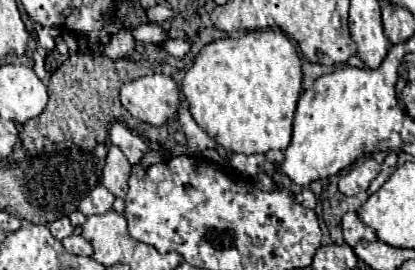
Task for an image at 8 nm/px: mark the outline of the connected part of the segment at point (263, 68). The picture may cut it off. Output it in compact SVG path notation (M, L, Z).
M274 29L248 31L240 39L206 45L186 71L182 93L194 121L232 153L284 151L292 137L292 119L302 93L302 67L292 41Z

